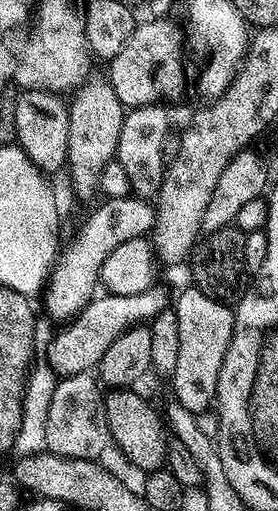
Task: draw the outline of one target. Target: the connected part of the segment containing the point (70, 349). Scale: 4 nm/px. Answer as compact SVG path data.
M155 283L147 291L139 291L139 295L115 295L105 293L94 296L89 306L82 309L72 321L64 326L65 329L49 345L47 360L58 378L79 375L96 370L97 365L103 359L107 347L119 339L128 329L134 329L137 325L145 325L152 321L155 315L159 315L165 309L170 308L171 293Z

